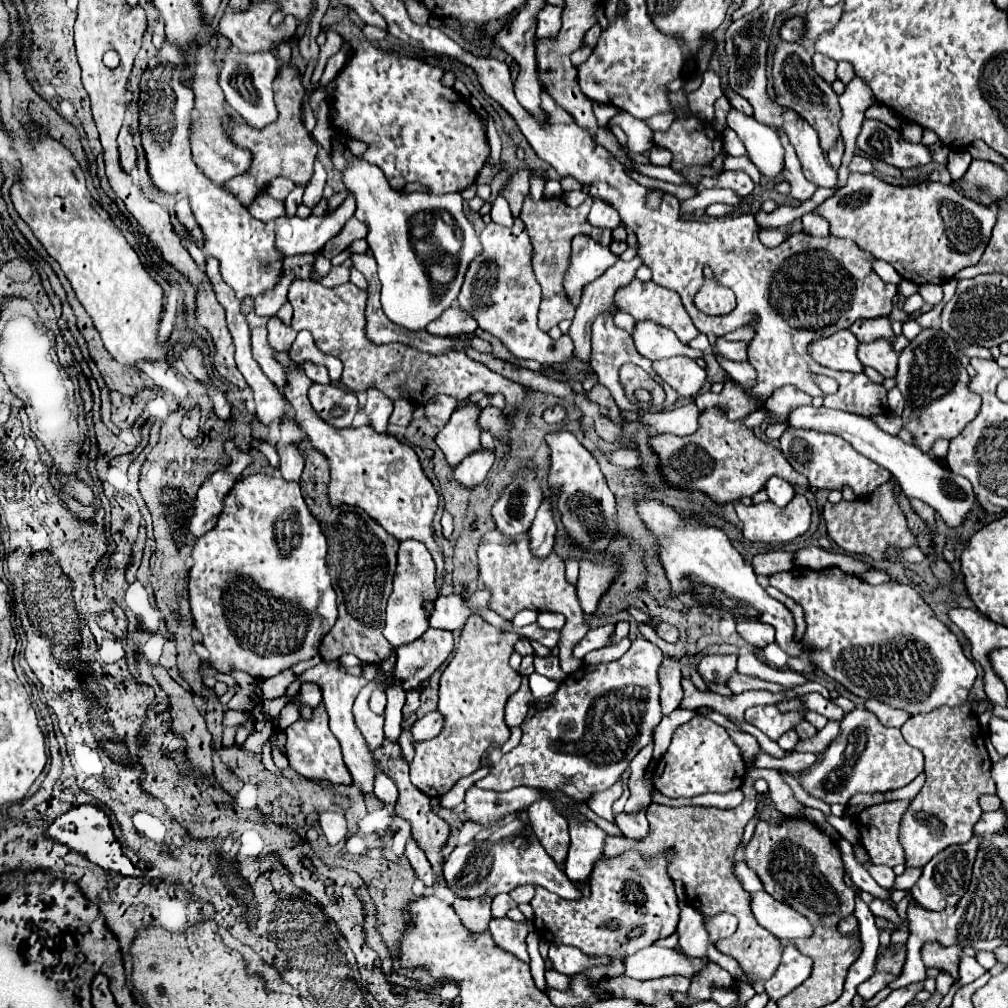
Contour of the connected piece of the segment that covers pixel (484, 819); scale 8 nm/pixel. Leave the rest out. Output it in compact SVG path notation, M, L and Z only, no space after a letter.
M472 787L466 793L466 815L470 821L488 825L494 819L502 819L508 813L522 815L534 801L544 795L538 789L516 787L512 791L486 791Z

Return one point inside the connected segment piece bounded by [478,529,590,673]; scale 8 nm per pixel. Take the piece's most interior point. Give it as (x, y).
(518, 580)

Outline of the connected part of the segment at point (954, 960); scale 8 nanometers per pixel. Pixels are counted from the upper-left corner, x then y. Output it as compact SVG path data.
M926 941L922 945L922 951L920 951L922 961L926 965L938 967L940 971L948 971L948 973L952 973L954 979L958 977L960 953L962 953L960 947L944 947L944 945L936 943L936 941Z

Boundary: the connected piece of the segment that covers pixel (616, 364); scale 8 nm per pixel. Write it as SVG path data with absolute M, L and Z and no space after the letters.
M613 305L611 309L604 311L604 313L598 313L596 321L592 324L592 361L590 361L590 367L598 373L600 383L602 383L604 387L608 387L608 389L610 389L610 393L612 393L612 397L614 397L614 401L618 403L618 407L620 407L620 409L642 411L642 409L638 409L638 403L632 403L632 401L624 395L624 387L622 387L622 383L620 383L618 371L620 371L620 367L622 367L624 363L634 363L634 365L642 367L642 369L644 369L652 379L654 379L654 375L656 375L656 373L654 373L654 369L652 369L652 361L650 361L650 359L646 359L646 357L642 357L642 355L636 351L636 347L634 347L634 341L632 341L630 333L614 325L614 313L615 305Z

